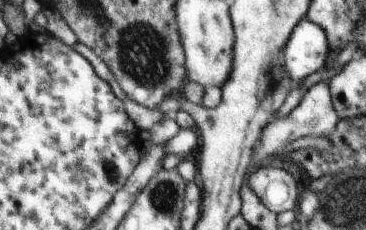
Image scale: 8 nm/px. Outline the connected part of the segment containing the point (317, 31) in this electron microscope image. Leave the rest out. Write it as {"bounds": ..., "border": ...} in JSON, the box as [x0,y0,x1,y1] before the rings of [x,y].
{"bounds":[282,17,329,85],"border":[[[303,17],[282,50],[283,66],[289,80],[296,85],[317,72],[324,67],[329,54],[324,30]]]}

